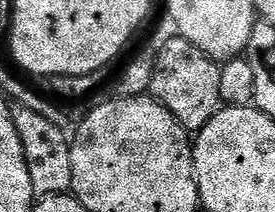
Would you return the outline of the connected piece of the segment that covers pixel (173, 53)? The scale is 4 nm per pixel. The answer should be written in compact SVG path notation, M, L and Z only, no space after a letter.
M176 34L173 40L163 41L160 44L160 53L154 62L154 78L150 95L189 132L195 134L214 118L222 107L220 98L220 64L212 60L198 46L194 46L185 40L183 36Z

